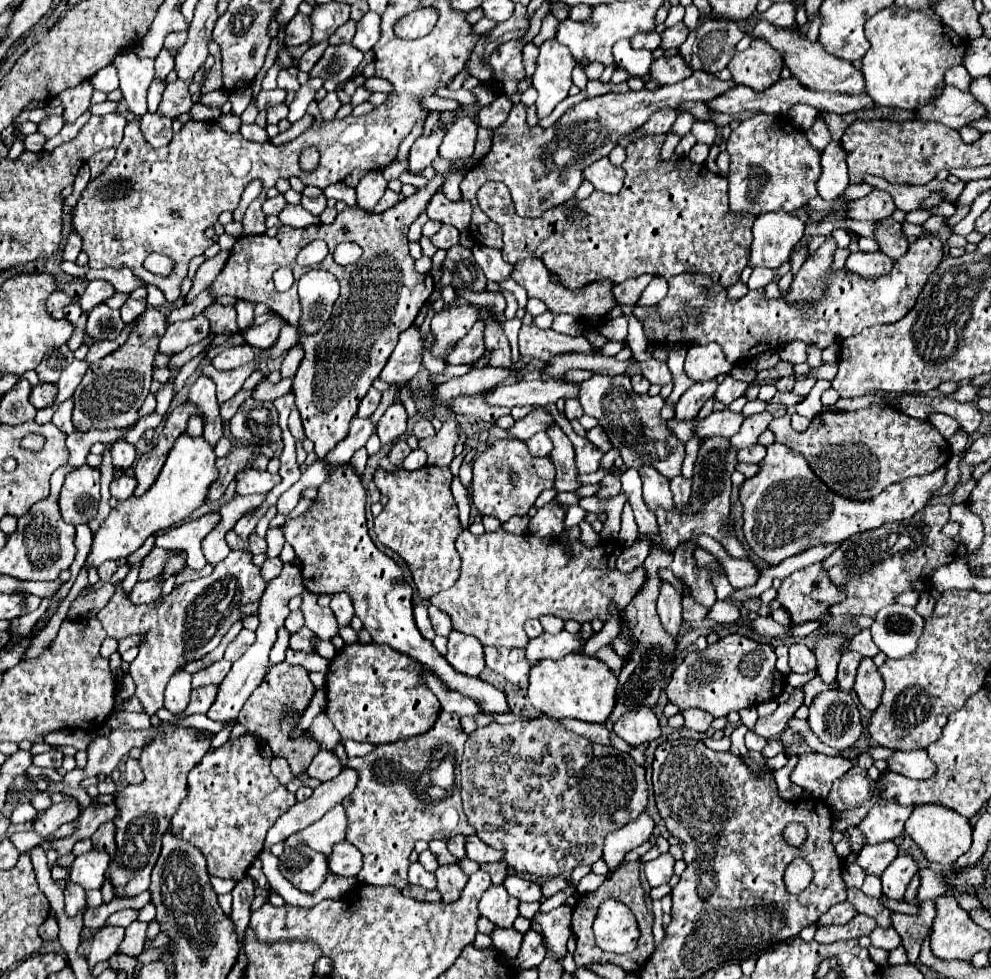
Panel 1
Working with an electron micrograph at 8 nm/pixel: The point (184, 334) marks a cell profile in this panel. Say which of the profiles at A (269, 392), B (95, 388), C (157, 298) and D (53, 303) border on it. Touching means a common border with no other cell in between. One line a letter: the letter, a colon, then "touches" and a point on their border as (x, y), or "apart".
A: apart
B: touches (160, 339)
C: apart
D: apart

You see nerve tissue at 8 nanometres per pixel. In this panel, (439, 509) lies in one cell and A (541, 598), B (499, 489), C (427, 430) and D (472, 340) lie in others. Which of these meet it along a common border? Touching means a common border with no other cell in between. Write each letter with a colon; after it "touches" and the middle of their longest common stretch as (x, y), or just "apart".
A: touches (460, 568)
B: apart
C: apart
D: apart

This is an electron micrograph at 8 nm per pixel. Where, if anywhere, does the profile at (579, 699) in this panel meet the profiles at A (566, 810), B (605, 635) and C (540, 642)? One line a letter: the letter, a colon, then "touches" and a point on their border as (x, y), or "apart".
A: touches (550, 717)
B: touches (588, 655)
C: touches (556, 659)

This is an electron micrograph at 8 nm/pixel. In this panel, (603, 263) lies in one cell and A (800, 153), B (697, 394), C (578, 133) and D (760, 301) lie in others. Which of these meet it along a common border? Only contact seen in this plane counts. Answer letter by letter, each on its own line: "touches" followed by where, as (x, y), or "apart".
A: touches (729, 207)
B: apart
C: touches (513, 206)
D: touches (701, 274)

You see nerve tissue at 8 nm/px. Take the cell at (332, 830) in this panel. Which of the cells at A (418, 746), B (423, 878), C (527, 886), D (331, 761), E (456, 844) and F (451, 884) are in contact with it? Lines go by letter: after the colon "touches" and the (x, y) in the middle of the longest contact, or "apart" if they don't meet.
A: touches (347, 820)
B: apart
C: apart
D: apart
E: apart
F: apart

